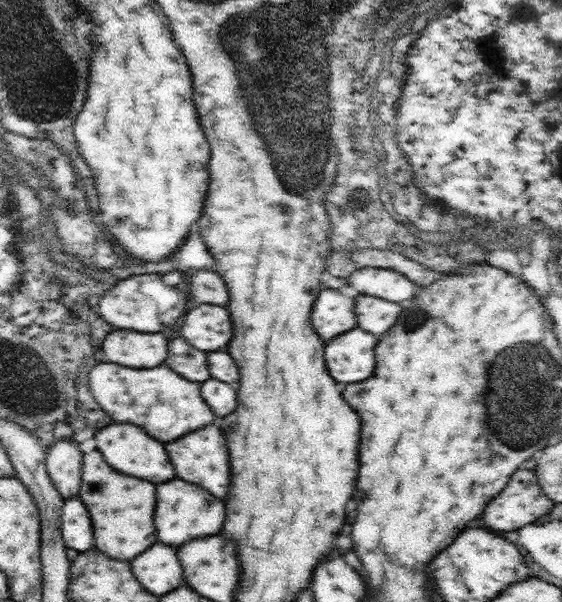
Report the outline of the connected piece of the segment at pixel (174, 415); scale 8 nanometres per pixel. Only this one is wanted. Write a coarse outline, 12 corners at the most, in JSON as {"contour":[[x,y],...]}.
{"contour":[[168,366],[90,370],[116,422],[172,442],[214,416],[200,384]]}

